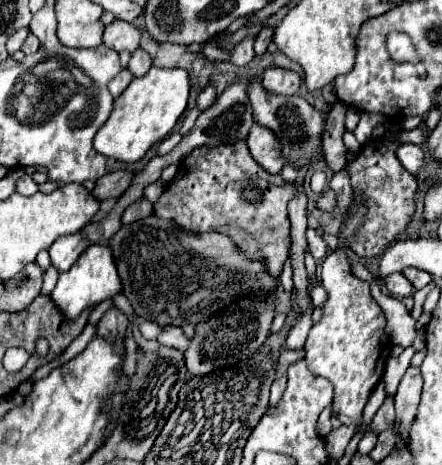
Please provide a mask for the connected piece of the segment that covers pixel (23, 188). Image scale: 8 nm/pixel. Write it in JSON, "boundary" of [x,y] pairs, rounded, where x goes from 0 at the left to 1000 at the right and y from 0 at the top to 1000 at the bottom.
{"boundary":[[[54,376],[50,385],[41,385],[41,394],[36,394],[36,415],[45,415],[45,419],[72,419],[72,415],[81,415],[86,411],[86,398],[77,394],[77,385],[68,381],[68,376]]]}

